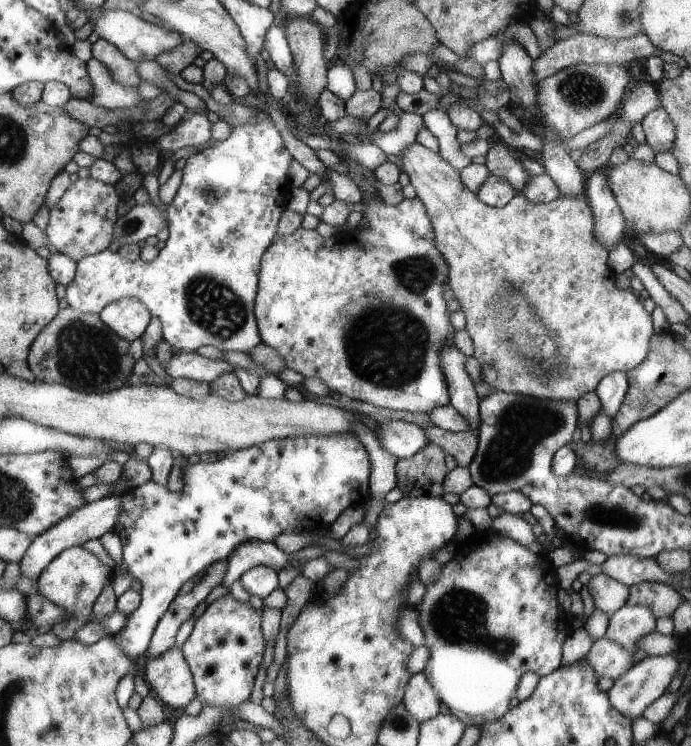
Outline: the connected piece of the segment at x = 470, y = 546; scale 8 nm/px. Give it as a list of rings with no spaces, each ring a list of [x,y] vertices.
[[[491,530],[474,532],[469,539],[460,544],[458,553],[458,557],[453,557],[441,565],[439,578],[435,580],[435,583],[424,588],[423,596],[419,604],[415,606],[415,610],[418,612],[419,626],[425,639],[424,646],[428,648],[430,654],[430,659],[422,671],[451,714],[455,714],[465,725],[479,726],[484,722],[497,720],[507,712],[509,700],[514,696],[517,682],[524,672],[530,670],[535,672],[537,676],[542,677],[559,667],[565,618],[557,610],[557,602],[555,602],[555,592],[557,592],[556,568],[551,564],[547,556],[539,553],[531,554],[525,546],[519,546],[517,542],[513,542],[507,537],[499,538],[497,533]]]

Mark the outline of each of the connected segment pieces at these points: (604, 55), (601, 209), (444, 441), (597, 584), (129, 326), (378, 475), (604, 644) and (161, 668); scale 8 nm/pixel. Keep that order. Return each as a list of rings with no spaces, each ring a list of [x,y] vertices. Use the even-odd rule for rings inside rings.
[[[643,32],[634,37],[619,39],[618,41],[602,39],[601,37],[591,35],[575,35],[570,39],[557,41],[541,52],[537,58],[532,60],[532,71],[534,79],[540,81],[550,74],[575,63],[615,63],[629,66],[631,61],[642,61],[642,58],[655,56],[654,53],[657,51],[658,49],[651,44],[651,41]]]
[[[595,171],[585,178],[584,194],[594,212],[595,238],[610,250],[620,242],[626,224],[606,176],[601,171]]]
[[[429,424],[424,433],[429,443],[442,448],[445,454],[453,456],[458,467],[466,467],[478,447],[476,432],[471,429],[452,433]]]
[[[603,573],[593,575],[586,584],[594,608],[610,615],[625,605],[629,588]]]
[[[125,297],[110,302],[98,312],[103,324],[128,343],[140,338],[150,321],[150,311],[139,299]]]
[[[353,426],[353,432],[360,443],[366,447],[370,461],[369,489],[371,494],[384,496],[396,484],[395,463],[398,461],[394,456],[381,448],[377,434],[361,426]]]
[[[601,637],[592,642],[584,658],[597,676],[616,679],[632,665],[632,653],[633,651]]]
[[[171,647],[152,659],[145,659],[145,683],[167,708],[181,710],[197,691],[194,677],[182,649]]]

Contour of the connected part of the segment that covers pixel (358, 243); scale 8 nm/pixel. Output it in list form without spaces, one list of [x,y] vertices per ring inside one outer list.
[[[376,194],[375,199],[361,198],[364,206],[362,216],[366,220],[363,230],[341,232],[332,237],[323,238],[315,229],[303,229],[301,226],[287,236],[273,240],[261,256],[261,266],[258,270],[258,287],[254,298],[254,317],[262,345],[271,347],[283,360],[284,366],[302,374],[304,378],[321,380],[328,390],[336,392],[341,397],[359,400],[379,408],[389,410],[407,410],[407,412],[428,413],[435,407],[447,405],[450,394],[441,369],[442,350],[453,345],[453,327],[450,325],[450,311],[441,296],[441,285],[446,282],[449,267],[437,250],[433,226],[426,207],[417,197],[403,199],[397,206],[385,204]]]

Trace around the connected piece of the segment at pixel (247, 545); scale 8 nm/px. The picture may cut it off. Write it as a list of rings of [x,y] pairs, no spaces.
[[[245,541],[226,558],[226,569],[222,585],[229,587],[246,570],[257,565],[272,568],[275,572],[283,568],[293,556],[281,552],[271,541]]]

